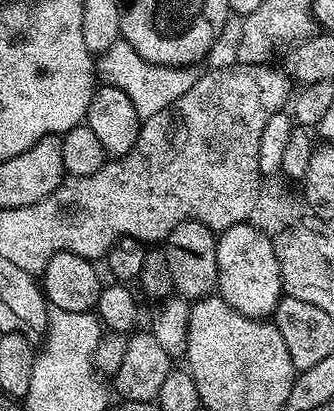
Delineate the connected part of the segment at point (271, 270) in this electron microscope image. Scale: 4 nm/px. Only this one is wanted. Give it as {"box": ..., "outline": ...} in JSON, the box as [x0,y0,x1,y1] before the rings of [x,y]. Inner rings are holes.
{"box":[217,223,283,319],"outline":[[[238,223],[225,229],[217,239],[217,294],[237,313],[250,319],[262,319],[275,314],[275,306],[283,295],[283,278],[279,272],[279,258],[271,238],[254,223]]]}

